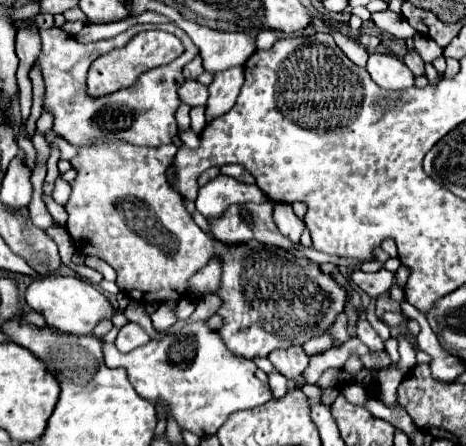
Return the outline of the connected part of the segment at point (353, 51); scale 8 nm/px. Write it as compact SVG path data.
M331 31L331 35L333 35L333 39L335 39L335 43L339 45L339 49L355 63L355 65L359 65L359 67L365 67L365 63L367 63L367 57L369 57L369 53L357 43L357 41L353 41L351 37L347 37L347 35L343 35L343 33L339 33L339 31Z

